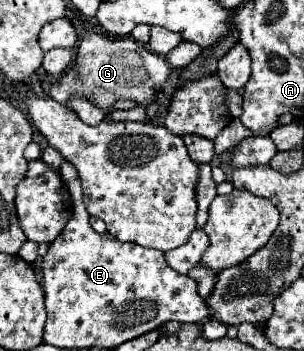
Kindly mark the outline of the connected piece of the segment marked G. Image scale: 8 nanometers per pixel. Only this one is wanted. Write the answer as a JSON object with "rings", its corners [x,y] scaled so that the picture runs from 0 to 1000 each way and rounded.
{"rings":[[[280,94],[253,140],[247,185],[174,236],[161,271],[207,299],[220,299],[234,276],[266,276],[339,316],[365,316],[385,299],[385,288],[424,282],[444,288],[451,305],[470,305],[484,339],[497,345],[523,305],[516,259],[543,236],[556,208],[563,191],[536,157],[497,151],[431,105],[359,111],[326,94]]]}

